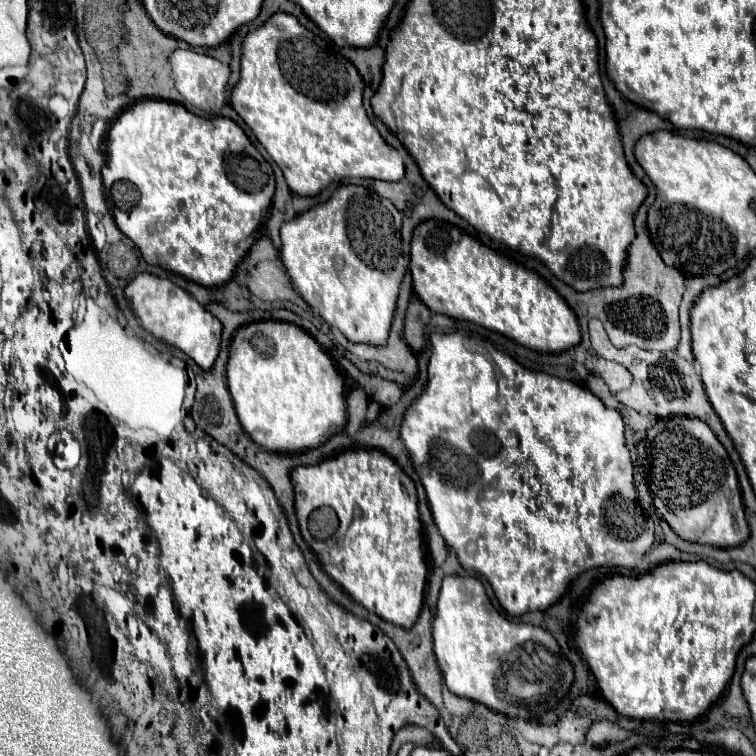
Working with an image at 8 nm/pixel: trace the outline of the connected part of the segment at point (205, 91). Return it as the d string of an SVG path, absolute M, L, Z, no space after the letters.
M176 49L168 55L168 65L172 69L174 75L174 85L176 91L186 97L194 107L210 113L210 115L218 115L222 105L226 103L226 81L230 75L228 65L220 63L218 59L210 57L210 55L202 55L196 53L192 49Z

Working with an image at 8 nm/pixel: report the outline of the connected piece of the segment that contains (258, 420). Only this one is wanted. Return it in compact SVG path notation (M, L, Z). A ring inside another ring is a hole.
M260 321L260 323L250 323L250 325L240 327L230 345L226 379L228 379L230 395L234 399L240 425L266 451L288 453L288 451L314 449L322 445L324 441L328 441L330 437L334 437L336 433L342 433L346 425L344 381L338 375L334 361L304 329L292 323Z

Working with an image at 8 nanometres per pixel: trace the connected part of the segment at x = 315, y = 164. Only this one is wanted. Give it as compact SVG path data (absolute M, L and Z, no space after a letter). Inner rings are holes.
M274 13L264 25L260 25L254 31L250 31L244 37L244 41L242 41L240 81L234 85L234 89L230 93L230 105L246 121L246 125L254 131L256 139L264 145L264 149L268 151L268 155L282 169L284 179L286 179L290 191L296 193L296 195L318 195L322 189L326 189L336 179L340 181L340 179L346 179L346 177L362 177L362 179L380 179L380 181L400 181L404 177L404 163L402 163L400 153L384 143L384 139L380 137L380 133L376 131L376 127L370 123L370 119L368 119L368 115L366 115L366 111L362 107L362 89L364 89L364 85L362 85L362 79L360 79L356 67L344 55L340 55L328 41L320 39L318 35L314 35L312 31L308 31L306 27L302 27L294 15Z

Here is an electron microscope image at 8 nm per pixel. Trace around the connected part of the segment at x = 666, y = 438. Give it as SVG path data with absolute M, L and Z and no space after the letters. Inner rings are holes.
M696 417L658 419L646 431L646 485L652 503L672 531L690 543L712 547L742 545L748 535L738 477L710 427Z

